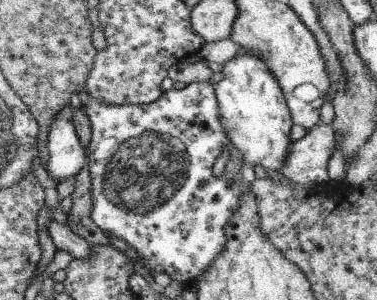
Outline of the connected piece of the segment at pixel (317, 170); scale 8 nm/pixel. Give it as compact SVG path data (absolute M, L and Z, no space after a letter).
M320 121L303 138L292 141L287 160L279 172L289 182L307 188L321 186L329 180L327 168L336 143L332 124Z

